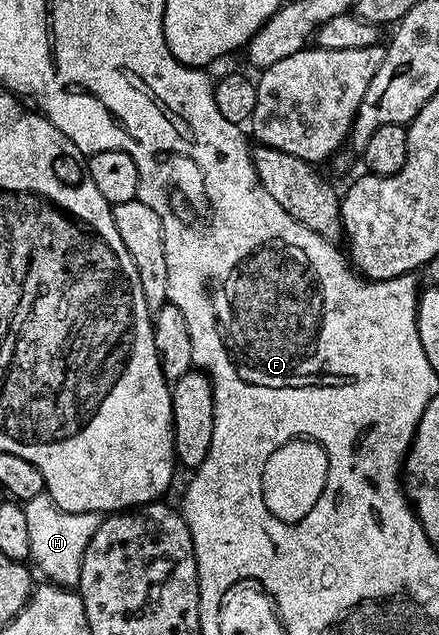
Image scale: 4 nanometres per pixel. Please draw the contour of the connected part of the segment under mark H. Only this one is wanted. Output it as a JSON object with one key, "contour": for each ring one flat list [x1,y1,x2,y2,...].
{"contour":[[46,493,23,504,23,508,26,513,26,526,30,532,30,559,31,562,36,562,35,570,40,570,44,574,43,578,47,582,55,583,57,587,79,588,86,545,90,545,90,537,98,533,101,512,63,511]]}

